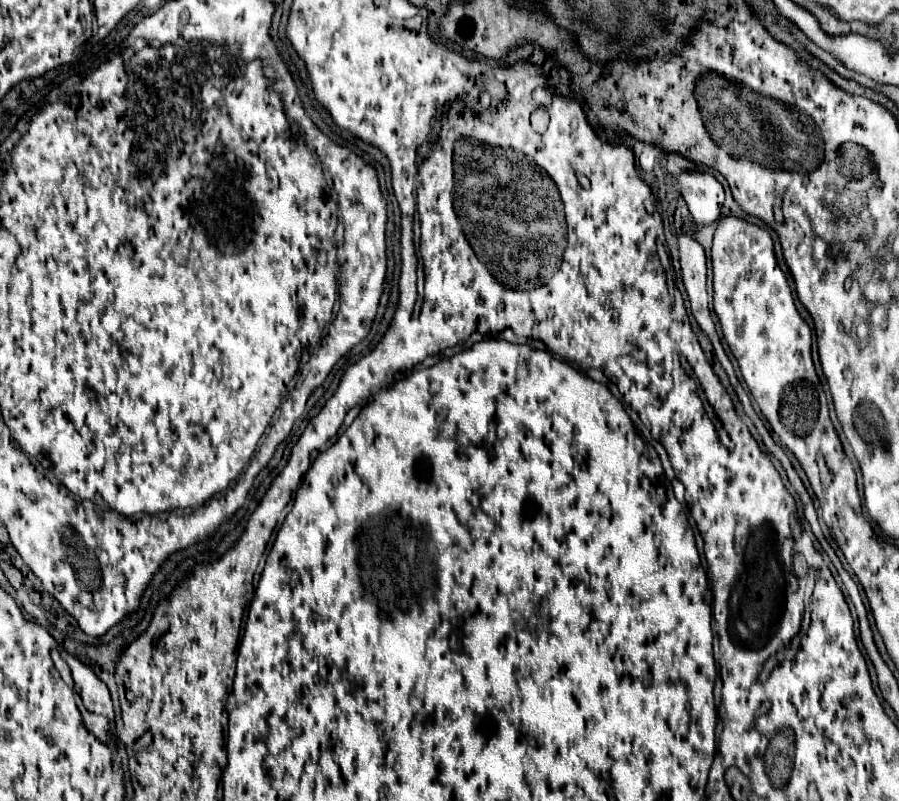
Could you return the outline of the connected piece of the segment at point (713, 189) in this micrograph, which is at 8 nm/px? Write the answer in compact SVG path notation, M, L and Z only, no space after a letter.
M695 171L689 175L670 175L666 179L677 181L677 187L687 201L693 219L701 225L711 225L721 217L721 207L725 201L723 185L705 171Z

